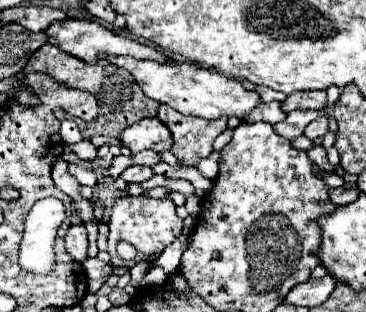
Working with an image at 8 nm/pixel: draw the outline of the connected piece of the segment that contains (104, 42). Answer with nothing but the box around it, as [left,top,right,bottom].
[45,19,167,63]

